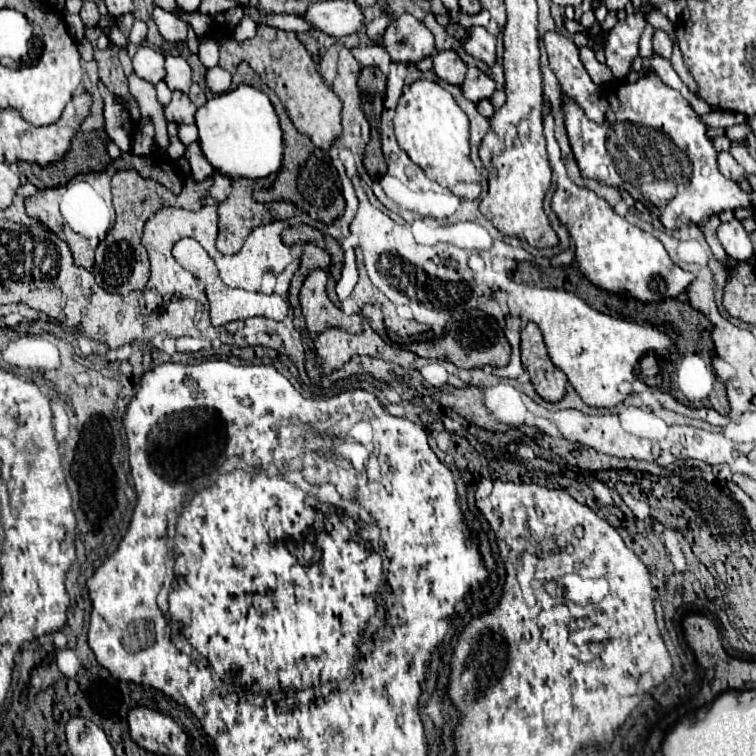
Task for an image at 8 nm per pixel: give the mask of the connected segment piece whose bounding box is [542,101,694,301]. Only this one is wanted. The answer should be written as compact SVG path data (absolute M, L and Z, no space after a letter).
M544 103L544 137L548 141L548 159L552 171L556 173L558 189L552 197L552 209L564 227L570 231L570 237L576 245L576 261L580 265L582 275L596 287L606 289L610 293L622 295L628 293L640 301L664 301L682 295L688 285L694 281L694 275L682 271L666 253L664 245L650 233L632 225L624 217L616 215L616 211L600 199L594 191L578 187L566 175L564 163L560 159L560 147L554 139L554 117L550 113L550 103Z

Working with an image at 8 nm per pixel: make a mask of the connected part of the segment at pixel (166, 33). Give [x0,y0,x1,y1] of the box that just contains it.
[152,7,188,43]

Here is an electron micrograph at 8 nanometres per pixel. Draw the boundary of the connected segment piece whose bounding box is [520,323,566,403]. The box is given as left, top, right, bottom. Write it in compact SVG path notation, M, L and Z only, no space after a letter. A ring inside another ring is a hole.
M536 323L522 329L522 365L526 367L536 393L546 401L560 401L566 393L566 375L550 361L542 333Z

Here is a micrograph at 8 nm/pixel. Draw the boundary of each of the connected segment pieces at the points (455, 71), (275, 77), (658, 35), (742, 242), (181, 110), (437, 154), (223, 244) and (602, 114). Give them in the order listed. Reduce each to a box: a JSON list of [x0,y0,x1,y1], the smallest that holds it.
[[434,51,466,85],[220,27,342,151],[652,29,672,59],[716,219,754,261],[164,91,196,123],[394,81,480,201],[216,179,296,255],[544,31,610,123]]

